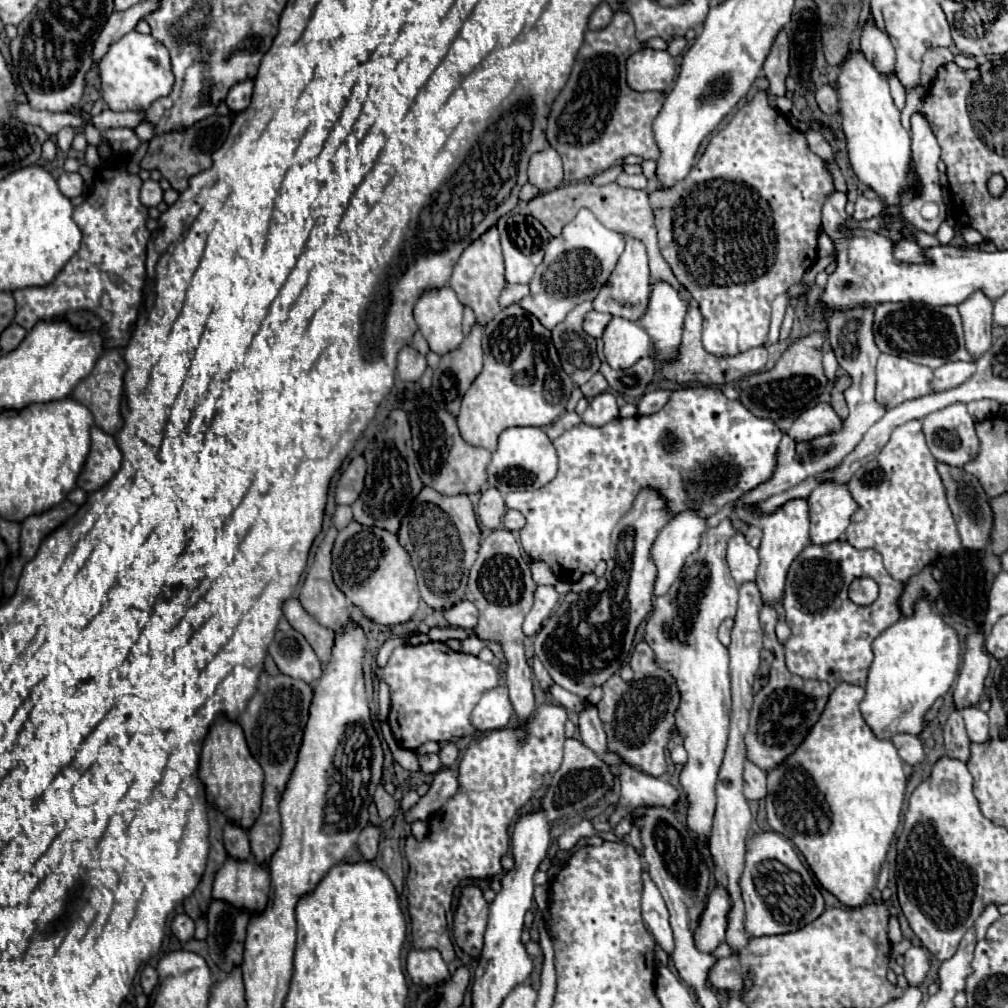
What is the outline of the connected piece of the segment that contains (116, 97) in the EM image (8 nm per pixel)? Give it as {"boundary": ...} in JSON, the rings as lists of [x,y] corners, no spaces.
{"boundary":[[[135,30],[111,44],[109,52],[99,62],[99,76],[101,96],[113,112],[145,112],[155,100],[169,96],[173,88],[173,72],[167,48],[153,36],[143,36]]]}

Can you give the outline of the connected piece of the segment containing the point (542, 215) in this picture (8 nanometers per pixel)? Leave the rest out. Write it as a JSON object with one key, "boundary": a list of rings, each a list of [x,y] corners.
{"boundary":[[[581,182],[581,184],[573,184],[573,186],[561,186],[561,188],[555,188],[547,194],[541,194],[537,198],[533,198],[529,202],[529,210],[531,210],[531,216],[535,216],[551,236],[559,236],[561,228],[571,222],[575,218],[575,214],[581,210],[581,208],[589,208],[597,220],[607,226],[609,230],[615,230],[627,238],[637,238],[645,244],[647,248],[647,256],[649,256],[649,270],[651,270],[651,280],[653,282],[667,282],[671,284],[673,288],[681,290],[677,278],[673,276],[671,268],[667,266],[667,262],[663,260],[659,248],[657,248],[657,230],[655,230],[655,222],[653,222],[653,214],[651,214],[651,208],[649,208],[649,200],[647,200],[647,192],[641,192],[641,190],[633,190],[633,188],[623,188],[615,182],[607,184],[607,186],[593,186],[589,182]]]}

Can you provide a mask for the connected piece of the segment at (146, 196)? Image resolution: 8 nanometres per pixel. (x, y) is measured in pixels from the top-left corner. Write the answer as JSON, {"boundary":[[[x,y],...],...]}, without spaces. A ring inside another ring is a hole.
{"boundary":[[[147,180],[143,182],[141,188],[141,202],[149,208],[149,206],[157,206],[163,200],[163,190],[155,180]]]}

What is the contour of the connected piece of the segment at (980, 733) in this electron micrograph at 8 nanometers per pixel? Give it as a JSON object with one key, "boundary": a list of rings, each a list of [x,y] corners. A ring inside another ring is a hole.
{"boundary":[[[977,706],[963,708],[965,728],[971,742],[985,742],[989,738],[989,718]]]}

